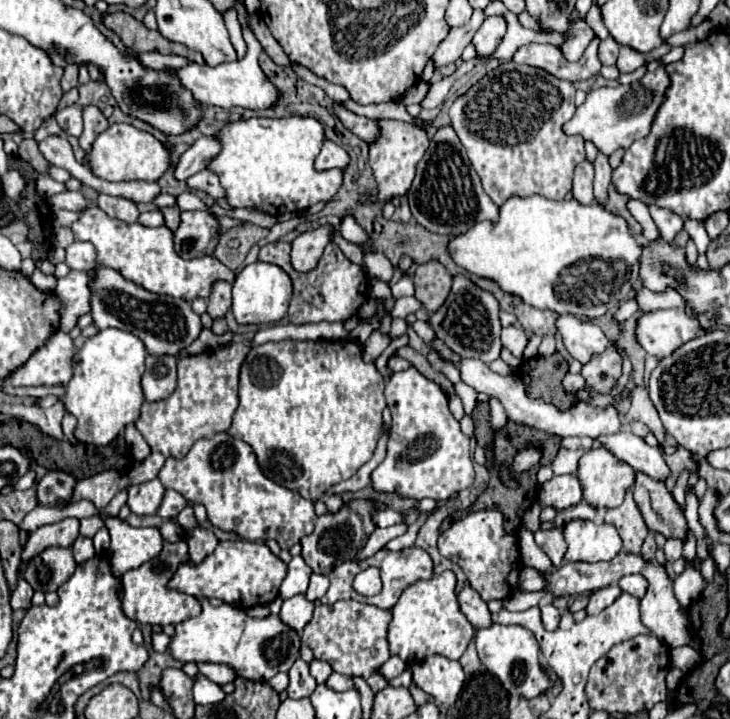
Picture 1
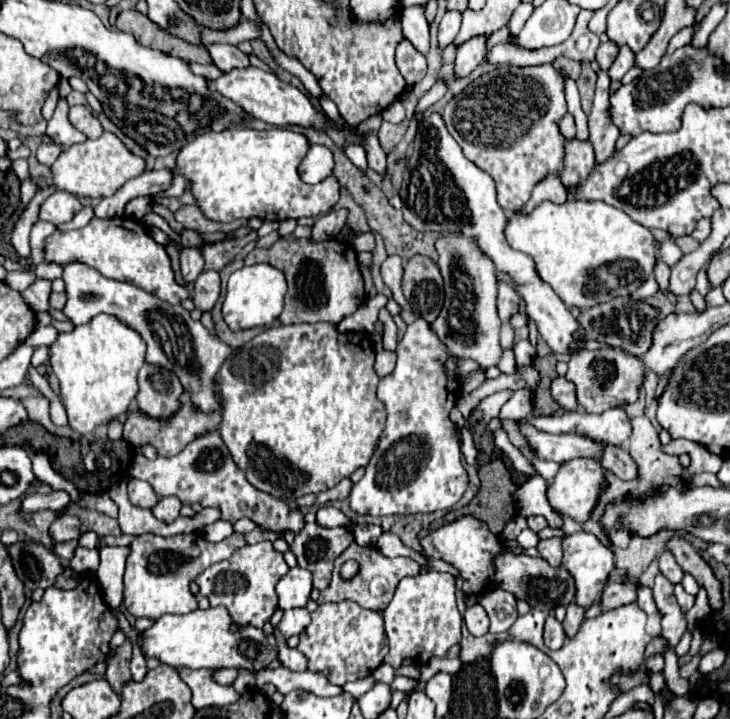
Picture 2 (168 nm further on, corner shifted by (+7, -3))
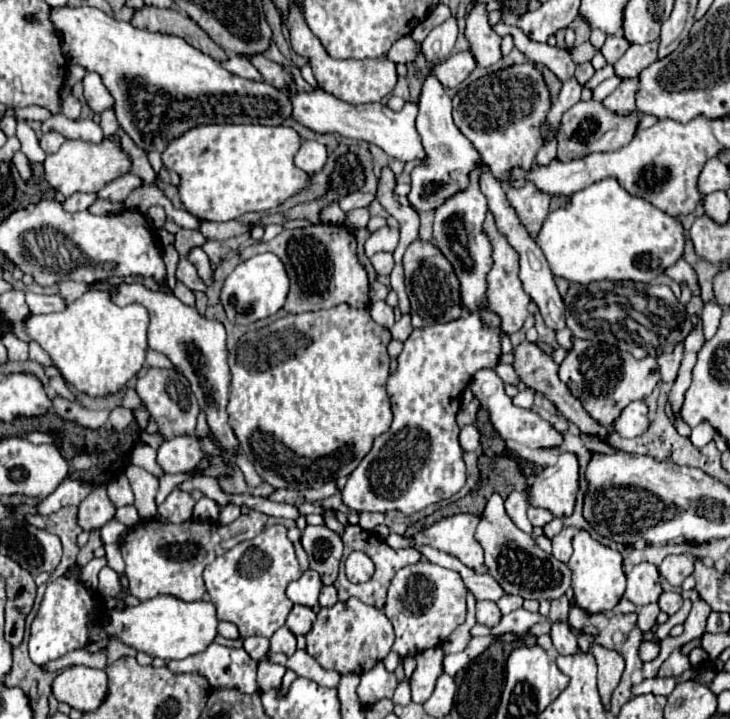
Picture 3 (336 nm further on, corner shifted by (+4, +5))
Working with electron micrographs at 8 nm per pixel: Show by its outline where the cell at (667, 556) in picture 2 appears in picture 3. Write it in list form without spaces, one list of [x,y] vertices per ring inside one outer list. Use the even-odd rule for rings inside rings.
[[[680,554],[680,556],[668,556],[660,566],[660,574],[672,584],[672,586],[680,586],[684,582],[686,576],[690,576],[694,572],[694,556],[688,554]]]

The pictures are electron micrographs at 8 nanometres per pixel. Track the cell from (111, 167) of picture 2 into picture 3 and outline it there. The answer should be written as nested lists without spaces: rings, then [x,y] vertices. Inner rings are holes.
[[[104,138],[102,144],[90,144],[82,140],[66,140],[58,152],[48,154],[44,160],[44,176],[46,182],[56,190],[62,192],[66,198],[76,192],[98,192],[110,180],[126,174],[130,168],[130,160],[126,152],[112,140]]]

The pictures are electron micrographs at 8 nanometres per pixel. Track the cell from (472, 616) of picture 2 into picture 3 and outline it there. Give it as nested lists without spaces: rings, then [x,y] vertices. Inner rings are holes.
[[[482,600],[482,602],[476,604],[476,618],[478,618],[478,624],[484,624],[484,626],[492,628],[492,626],[496,626],[500,622],[502,614],[500,614],[500,610],[498,610],[498,606],[494,602]]]

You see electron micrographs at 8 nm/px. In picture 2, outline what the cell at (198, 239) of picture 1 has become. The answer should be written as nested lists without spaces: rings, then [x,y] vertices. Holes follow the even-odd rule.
[[[199,246],[181,250],[181,272],[185,282],[193,282],[203,272],[203,254]]]

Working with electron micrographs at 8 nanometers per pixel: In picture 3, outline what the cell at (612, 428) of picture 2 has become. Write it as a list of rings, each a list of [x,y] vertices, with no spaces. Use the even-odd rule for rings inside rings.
[[[632,402],[622,410],[622,416],[614,422],[614,430],[622,438],[636,438],[642,436],[650,428],[648,420],[648,406],[640,402]]]

